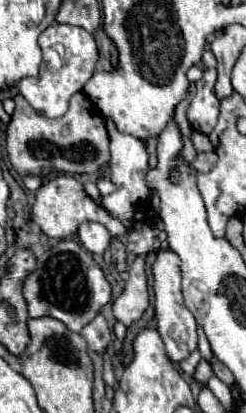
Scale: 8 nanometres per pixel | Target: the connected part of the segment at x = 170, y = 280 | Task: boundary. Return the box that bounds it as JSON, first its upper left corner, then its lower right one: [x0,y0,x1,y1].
[152,251,198,363]

